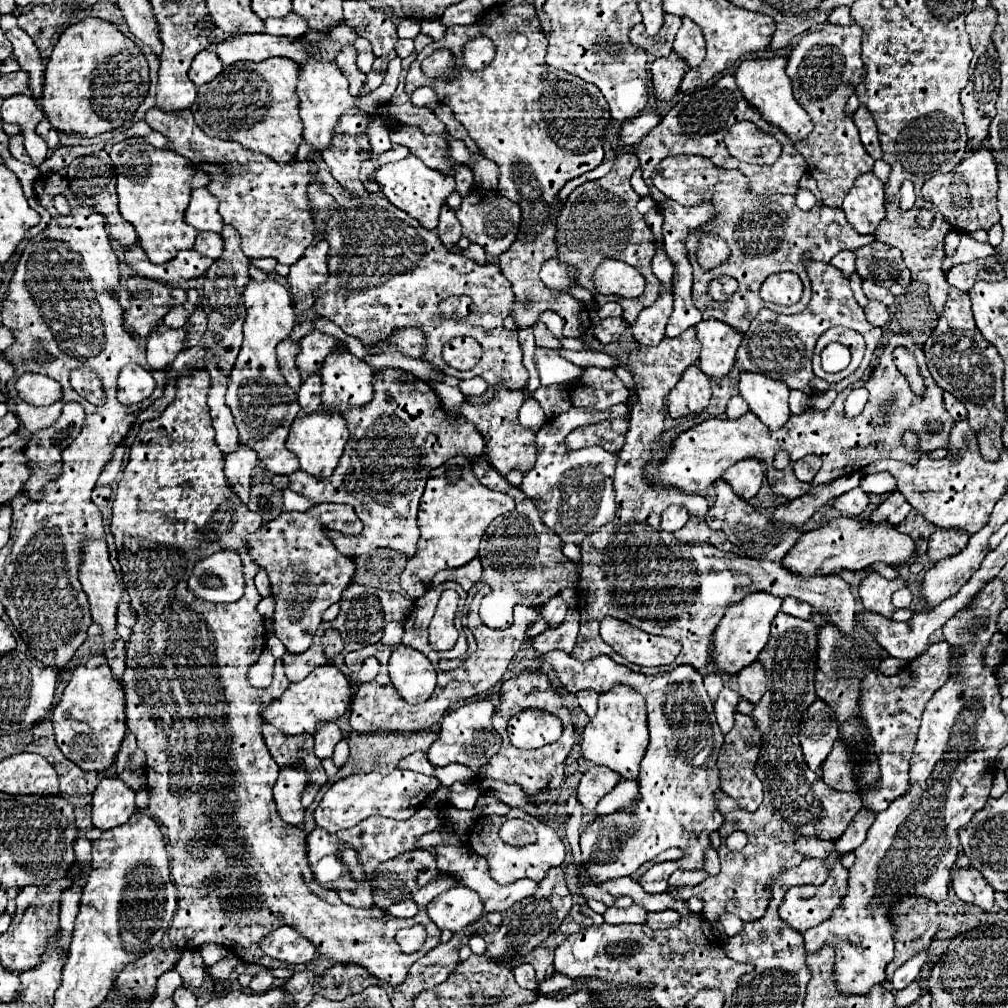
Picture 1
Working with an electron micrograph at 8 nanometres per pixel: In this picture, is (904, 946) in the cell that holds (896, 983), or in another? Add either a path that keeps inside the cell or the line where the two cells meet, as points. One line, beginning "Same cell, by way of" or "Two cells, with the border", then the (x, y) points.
Two cells, with the border (889, 982), (893, 975), (895, 975), (895, 971), (903, 963), (906, 963), (923, 949)

